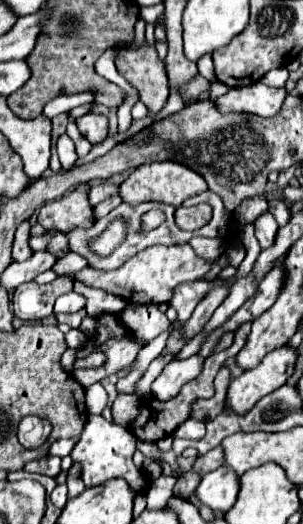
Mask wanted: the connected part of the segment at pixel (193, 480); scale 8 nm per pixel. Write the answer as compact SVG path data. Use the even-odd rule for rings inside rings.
M189 470L185 472L176 482L173 495L182 499L188 499L200 482L197 472Z

